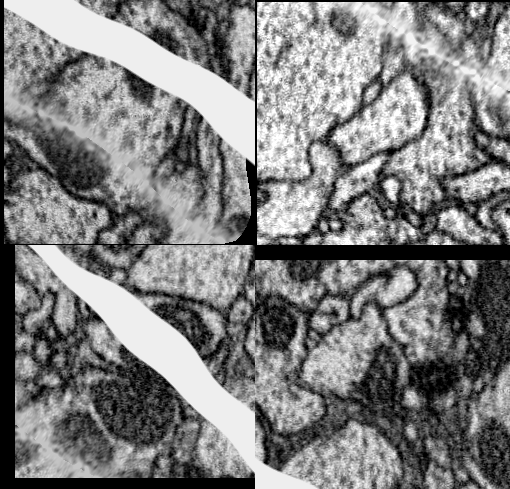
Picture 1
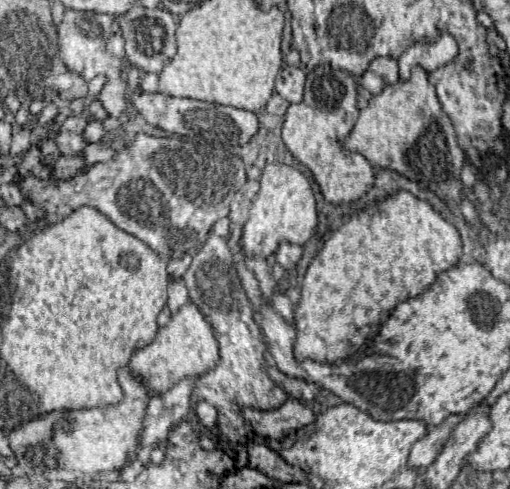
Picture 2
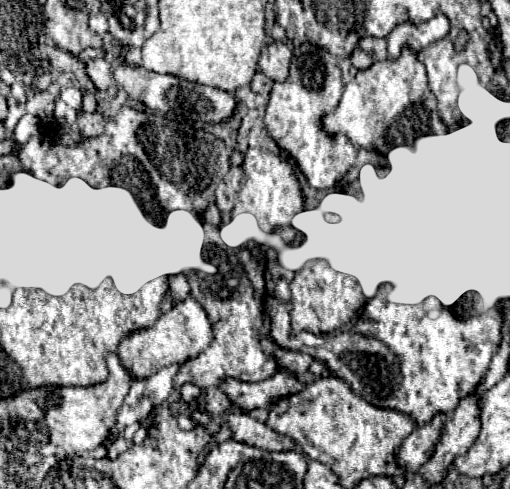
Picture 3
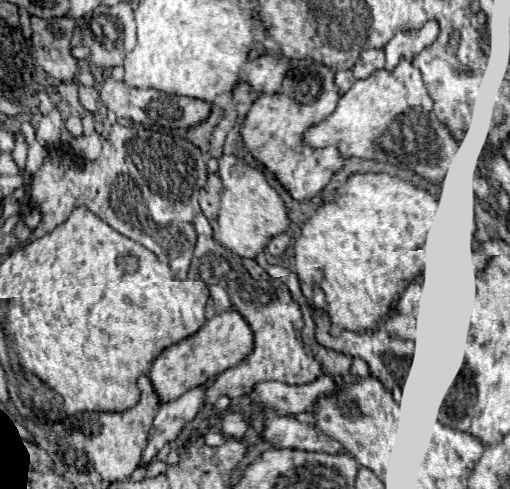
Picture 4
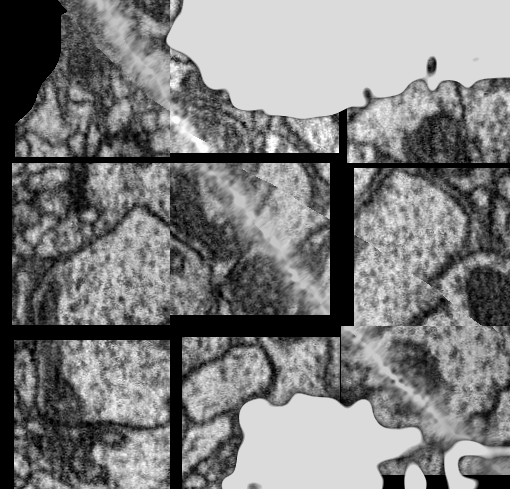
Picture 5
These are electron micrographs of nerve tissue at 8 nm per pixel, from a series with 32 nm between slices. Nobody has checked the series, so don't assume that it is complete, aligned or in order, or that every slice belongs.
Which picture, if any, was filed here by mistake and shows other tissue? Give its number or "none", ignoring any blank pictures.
none

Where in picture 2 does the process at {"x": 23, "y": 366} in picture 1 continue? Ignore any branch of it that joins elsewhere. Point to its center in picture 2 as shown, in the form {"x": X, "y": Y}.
{"x": 71, "y": 145}

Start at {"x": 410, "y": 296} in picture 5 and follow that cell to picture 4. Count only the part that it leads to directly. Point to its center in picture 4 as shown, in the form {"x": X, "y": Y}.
{"x": 369, "y": 231}

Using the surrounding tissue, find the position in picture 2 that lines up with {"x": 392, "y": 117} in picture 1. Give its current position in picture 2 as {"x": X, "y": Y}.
{"x": 186, "y": 342}

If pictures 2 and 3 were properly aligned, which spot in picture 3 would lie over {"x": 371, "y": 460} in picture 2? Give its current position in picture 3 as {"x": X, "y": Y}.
{"x": 365, "y": 441}

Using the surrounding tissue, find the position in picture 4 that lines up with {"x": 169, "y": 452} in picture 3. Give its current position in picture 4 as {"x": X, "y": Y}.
{"x": 199, "y": 471}

